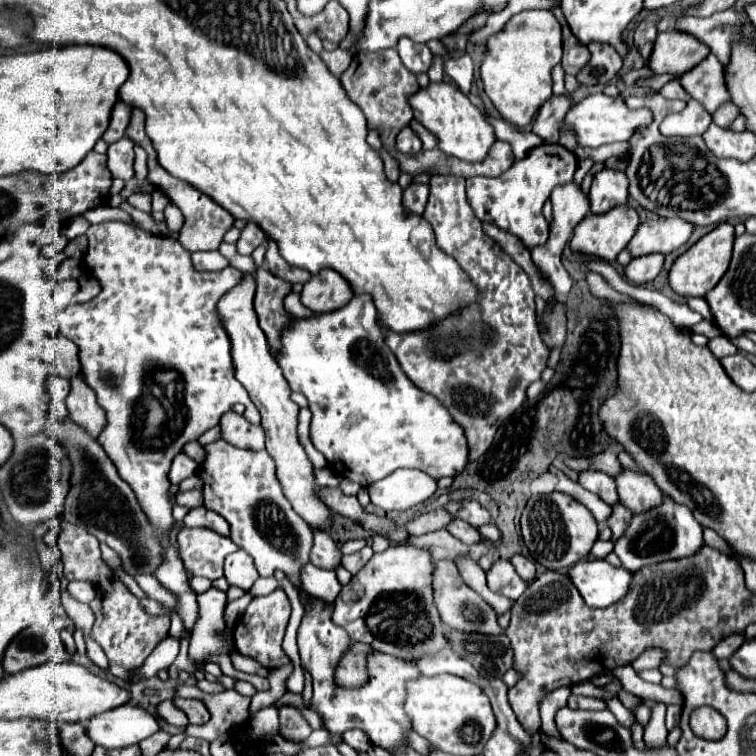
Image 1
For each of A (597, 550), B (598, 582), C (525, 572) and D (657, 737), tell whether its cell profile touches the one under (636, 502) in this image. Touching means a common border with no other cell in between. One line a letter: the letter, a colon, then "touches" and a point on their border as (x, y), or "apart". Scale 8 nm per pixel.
A: apart
B: apart
C: apart
D: apart

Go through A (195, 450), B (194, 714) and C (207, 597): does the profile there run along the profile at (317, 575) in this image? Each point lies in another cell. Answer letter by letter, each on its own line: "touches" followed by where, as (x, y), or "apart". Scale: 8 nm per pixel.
A: apart
B: apart
C: apart

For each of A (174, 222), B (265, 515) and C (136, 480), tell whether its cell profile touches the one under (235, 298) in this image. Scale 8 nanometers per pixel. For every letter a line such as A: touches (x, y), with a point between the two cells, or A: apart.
A: apart
B: touches (283, 490)
C: touches (230, 351)

